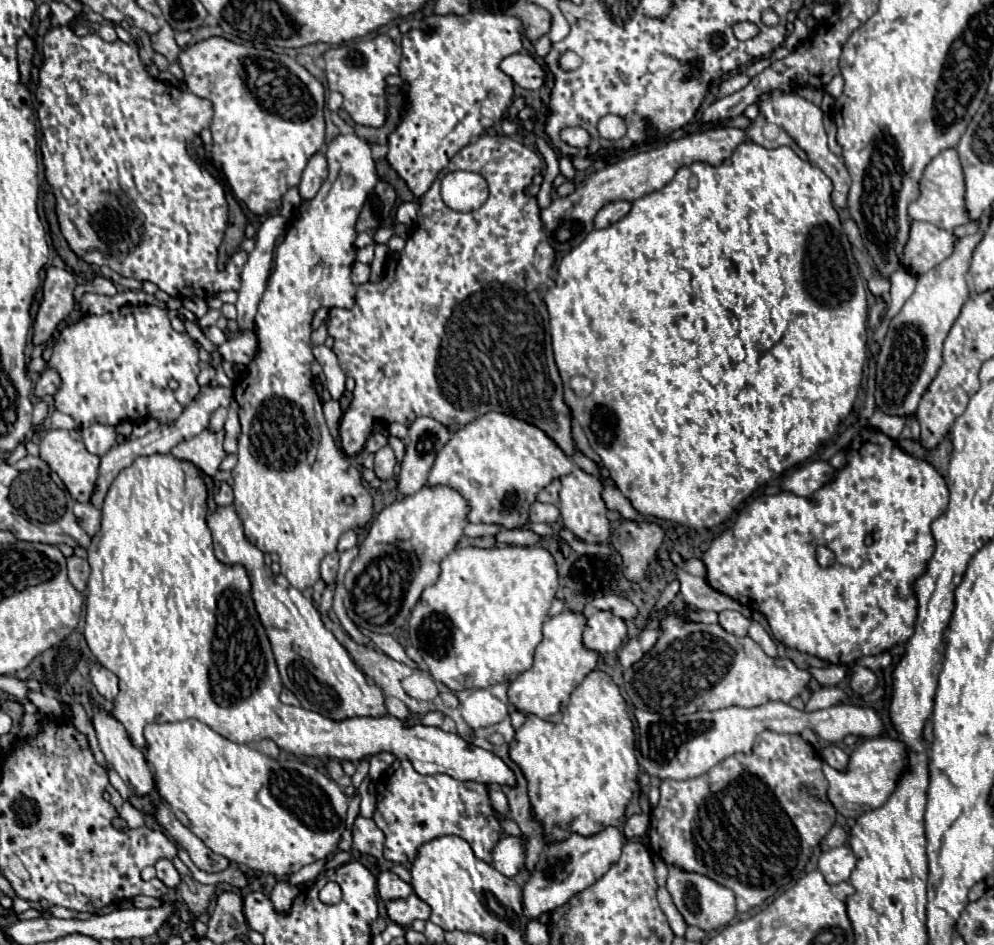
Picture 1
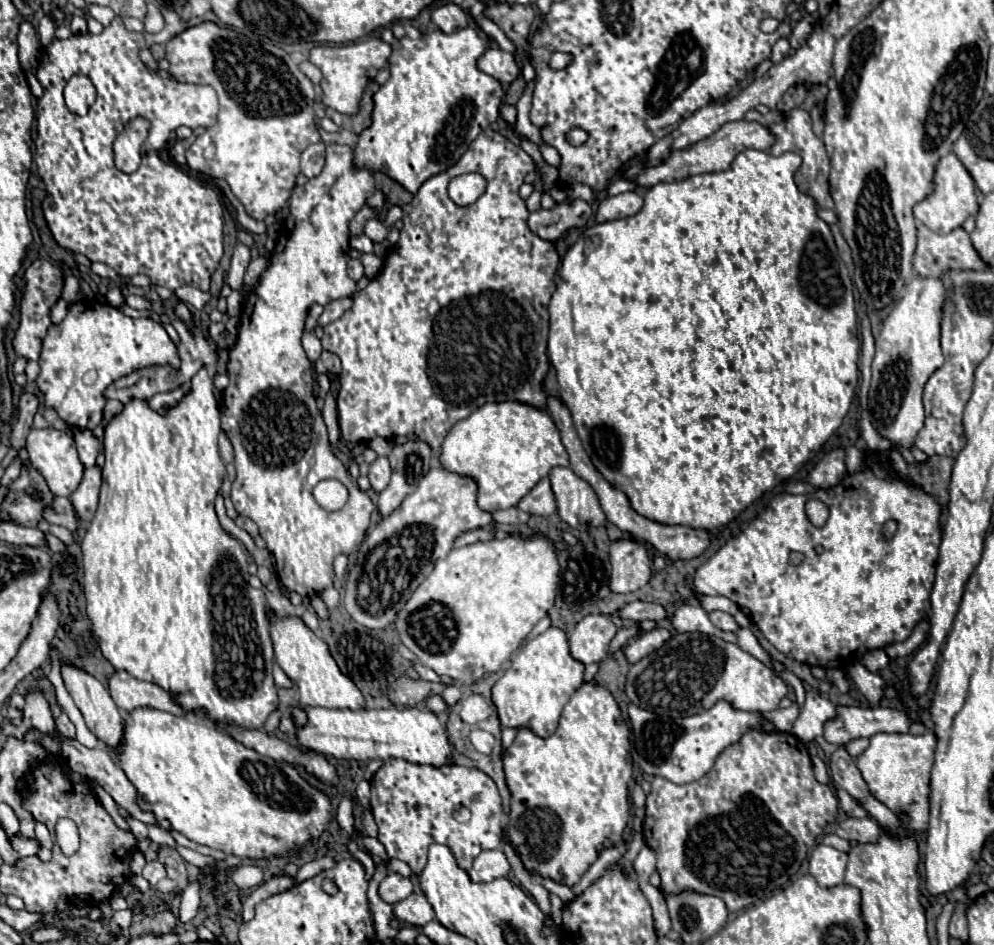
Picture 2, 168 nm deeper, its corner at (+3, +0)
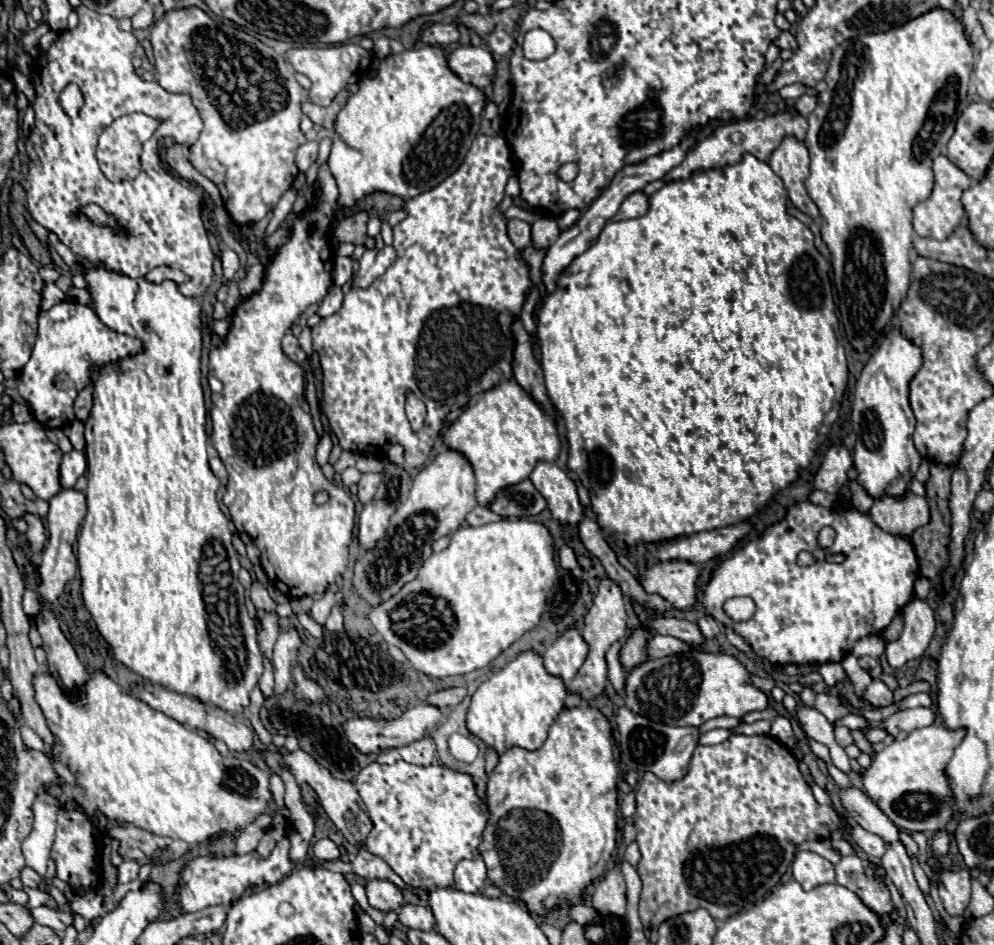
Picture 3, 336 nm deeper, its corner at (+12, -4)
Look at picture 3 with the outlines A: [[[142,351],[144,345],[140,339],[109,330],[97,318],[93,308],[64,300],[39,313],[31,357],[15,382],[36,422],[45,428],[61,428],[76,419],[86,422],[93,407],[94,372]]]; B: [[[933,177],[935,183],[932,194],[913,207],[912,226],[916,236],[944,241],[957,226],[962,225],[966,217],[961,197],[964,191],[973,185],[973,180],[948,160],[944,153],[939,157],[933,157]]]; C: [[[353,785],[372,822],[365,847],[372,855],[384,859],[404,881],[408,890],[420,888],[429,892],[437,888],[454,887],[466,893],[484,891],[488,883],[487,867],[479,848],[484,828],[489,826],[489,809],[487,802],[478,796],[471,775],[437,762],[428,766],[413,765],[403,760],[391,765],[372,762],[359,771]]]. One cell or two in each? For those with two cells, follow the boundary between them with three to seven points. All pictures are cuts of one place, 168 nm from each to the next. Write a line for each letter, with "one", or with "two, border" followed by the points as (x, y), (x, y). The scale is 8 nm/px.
A: two, border (91, 385), (86, 386), (73, 401), (72, 410), (76, 418)
B: one
C: two, border (480, 858), (462, 858), (455, 865), (452, 875), (453, 886)

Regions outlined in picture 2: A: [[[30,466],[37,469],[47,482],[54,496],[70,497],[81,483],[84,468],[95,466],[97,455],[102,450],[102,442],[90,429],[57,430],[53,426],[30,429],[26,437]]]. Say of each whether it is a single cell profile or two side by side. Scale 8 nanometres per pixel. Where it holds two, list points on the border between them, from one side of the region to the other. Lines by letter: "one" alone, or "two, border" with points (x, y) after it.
A: two, border (72, 432), (78, 460), (83, 468)

